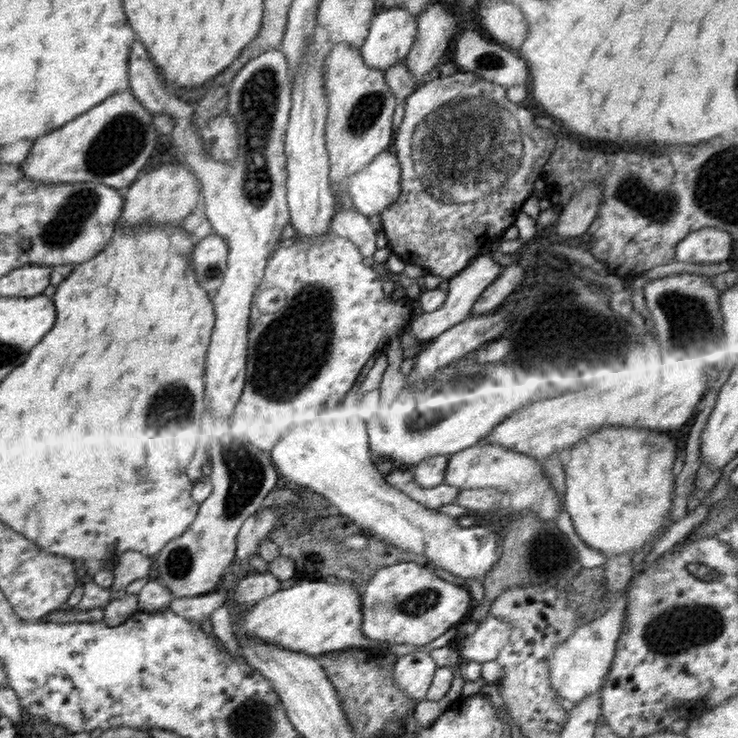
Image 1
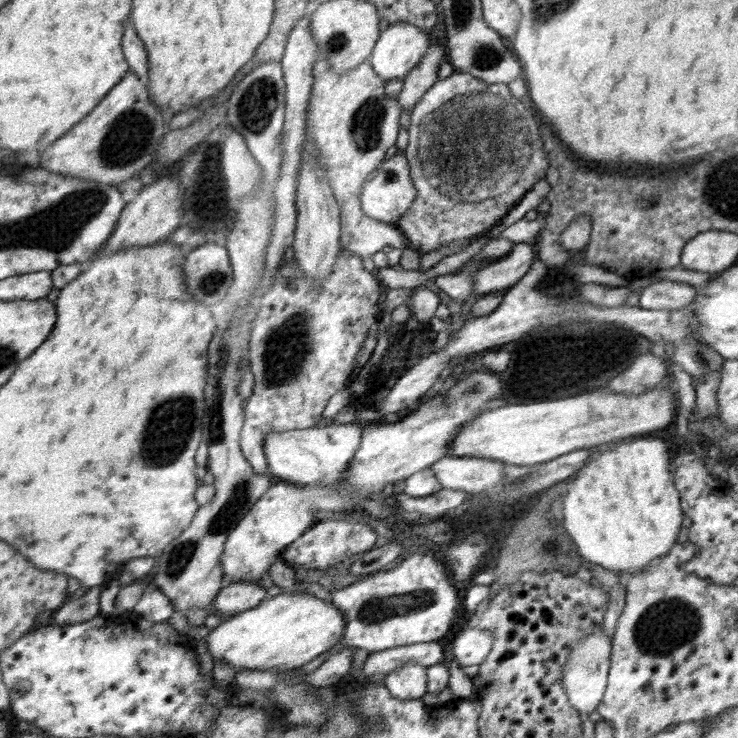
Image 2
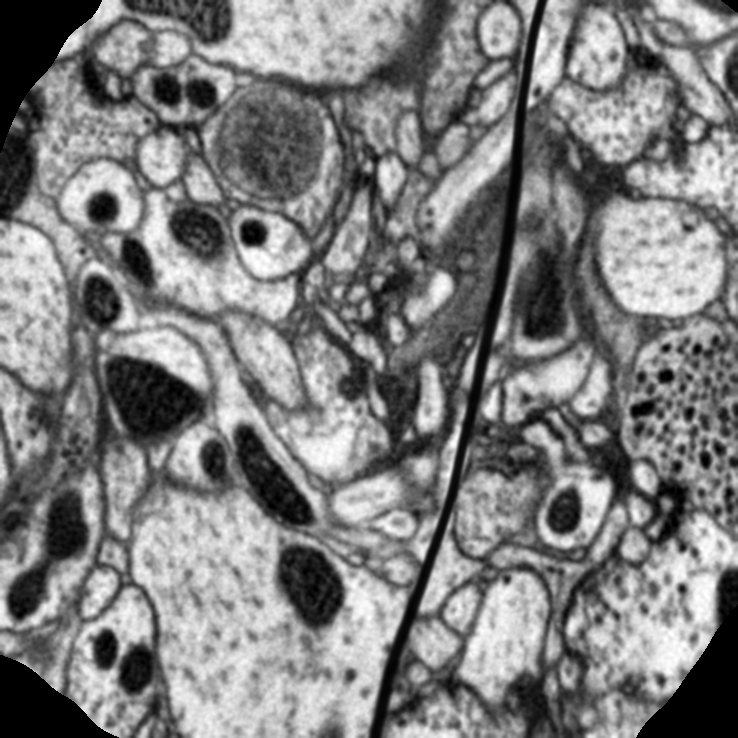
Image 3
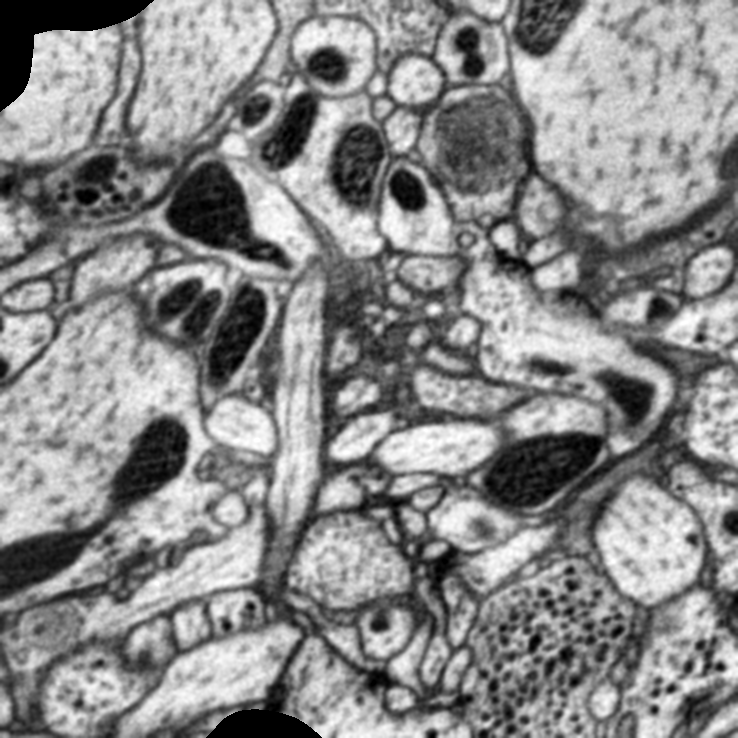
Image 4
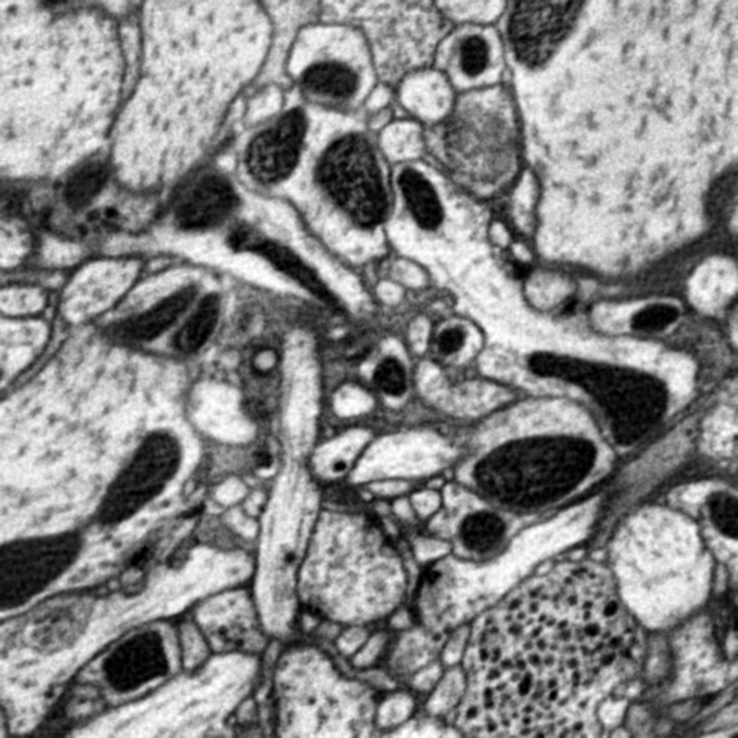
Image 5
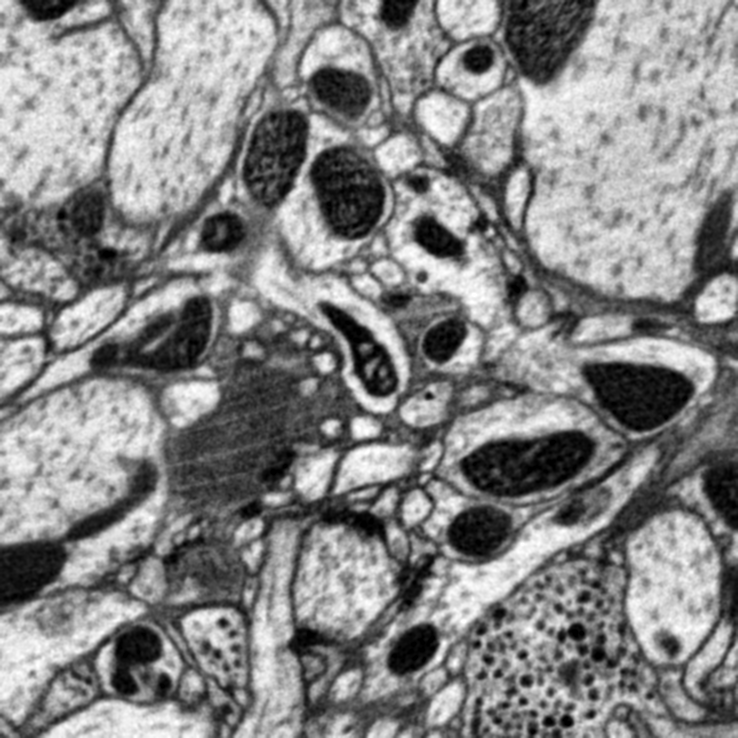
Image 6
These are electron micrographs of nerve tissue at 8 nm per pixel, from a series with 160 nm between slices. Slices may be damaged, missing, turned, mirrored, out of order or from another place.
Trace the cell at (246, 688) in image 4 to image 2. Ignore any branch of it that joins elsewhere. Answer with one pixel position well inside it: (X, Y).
(285, 632)

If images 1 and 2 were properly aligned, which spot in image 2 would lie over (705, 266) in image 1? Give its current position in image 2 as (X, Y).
(710, 265)

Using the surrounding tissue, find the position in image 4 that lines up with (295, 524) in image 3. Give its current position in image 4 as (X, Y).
(205, 397)

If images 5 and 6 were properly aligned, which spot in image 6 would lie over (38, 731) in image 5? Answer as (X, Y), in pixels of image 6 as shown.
(45, 712)

